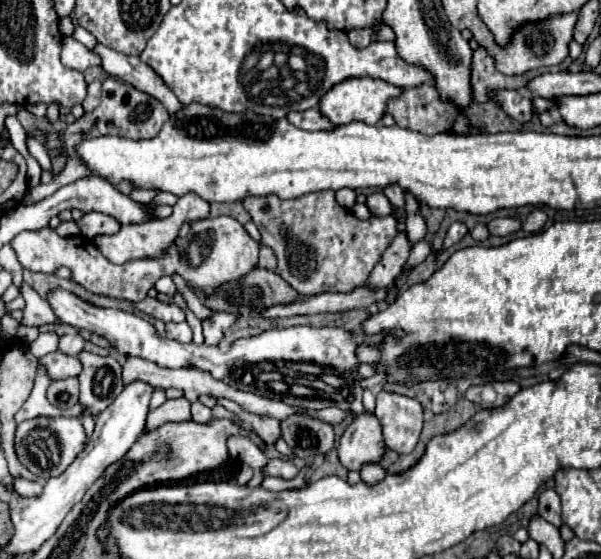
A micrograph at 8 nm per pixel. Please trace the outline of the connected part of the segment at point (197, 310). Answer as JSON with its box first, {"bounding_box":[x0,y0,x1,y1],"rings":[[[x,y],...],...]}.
{"bounding_box":[170,276,212,320],"rings":[[[170,276],[170,278],[174,280],[174,284],[176,284],[176,288],[178,288],[178,294],[186,300],[186,306],[196,314],[196,318],[204,320],[204,318],[208,318],[208,316],[212,314],[212,310],[202,304],[202,300],[200,300],[198,294],[194,292],[194,288],[190,288],[190,286],[186,284],[186,280],[182,280],[182,276]]]}

